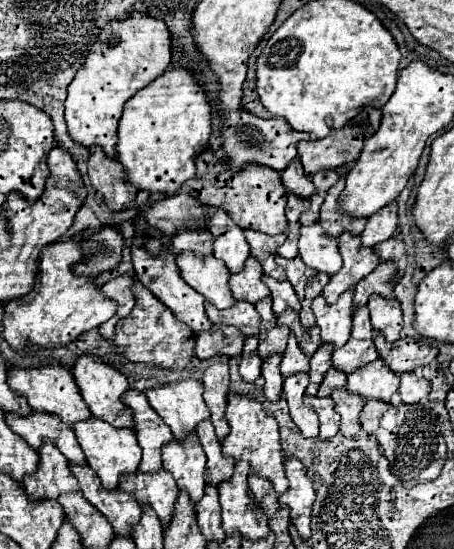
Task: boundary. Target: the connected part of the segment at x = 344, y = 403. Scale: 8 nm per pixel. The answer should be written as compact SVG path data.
M335 388L331 398L335 400L337 412L341 414L341 432L345 436L355 436L361 430L359 412L363 408L363 398L353 392L347 392L345 388Z

